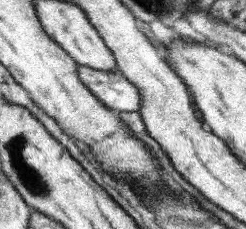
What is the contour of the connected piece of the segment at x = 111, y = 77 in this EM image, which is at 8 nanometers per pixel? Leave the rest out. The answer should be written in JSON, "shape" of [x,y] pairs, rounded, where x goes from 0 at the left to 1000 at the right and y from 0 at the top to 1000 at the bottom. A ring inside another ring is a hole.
{"shape":[[[317,284],[317,332],[366,406],[431,472],[488,489],[561,485],[577,467],[577,410],[492,314],[398,310],[378,293]]]}

